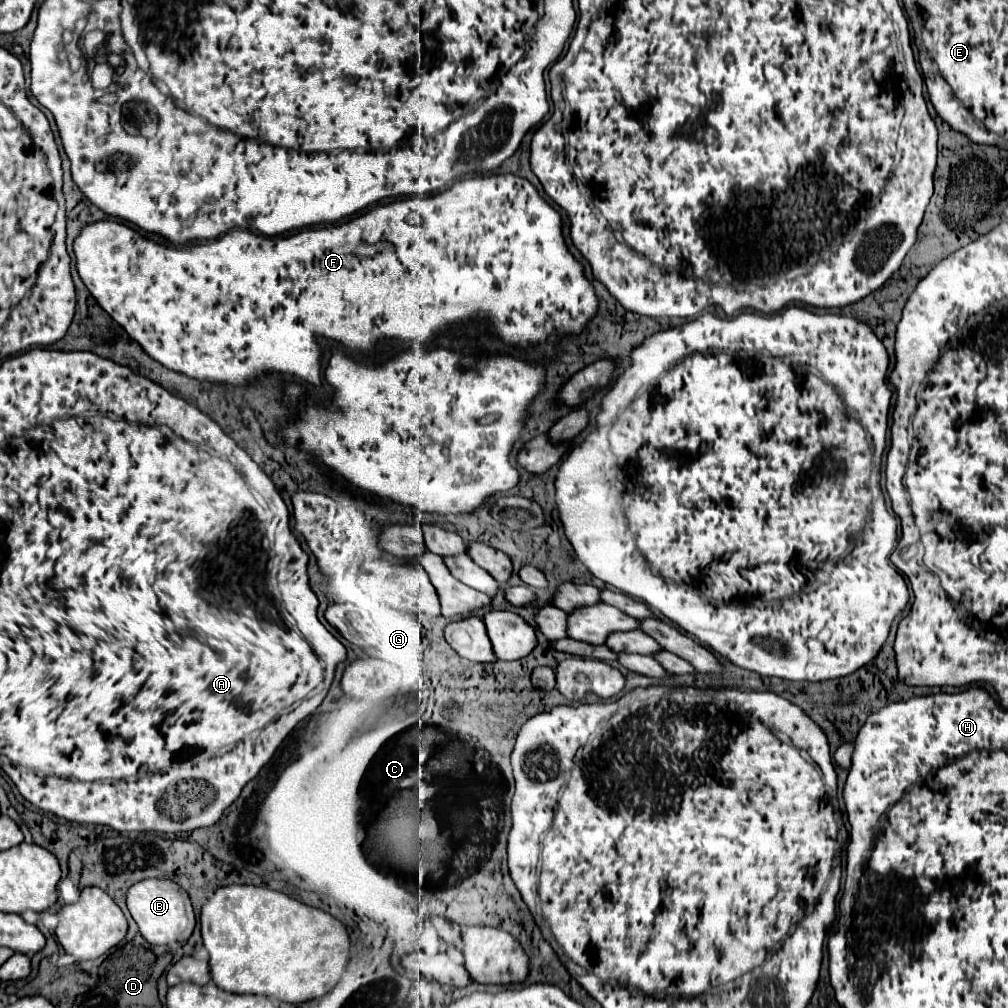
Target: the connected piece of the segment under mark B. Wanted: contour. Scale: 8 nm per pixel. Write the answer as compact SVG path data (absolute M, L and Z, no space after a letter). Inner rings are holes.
M149 878L141 880L139 884L133 884L127 892L127 908L133 920L137 922L141 936L147 938L153 946L189 940L189 936L195 930L195 912L191 908L191 900L187 892L173 880Z

